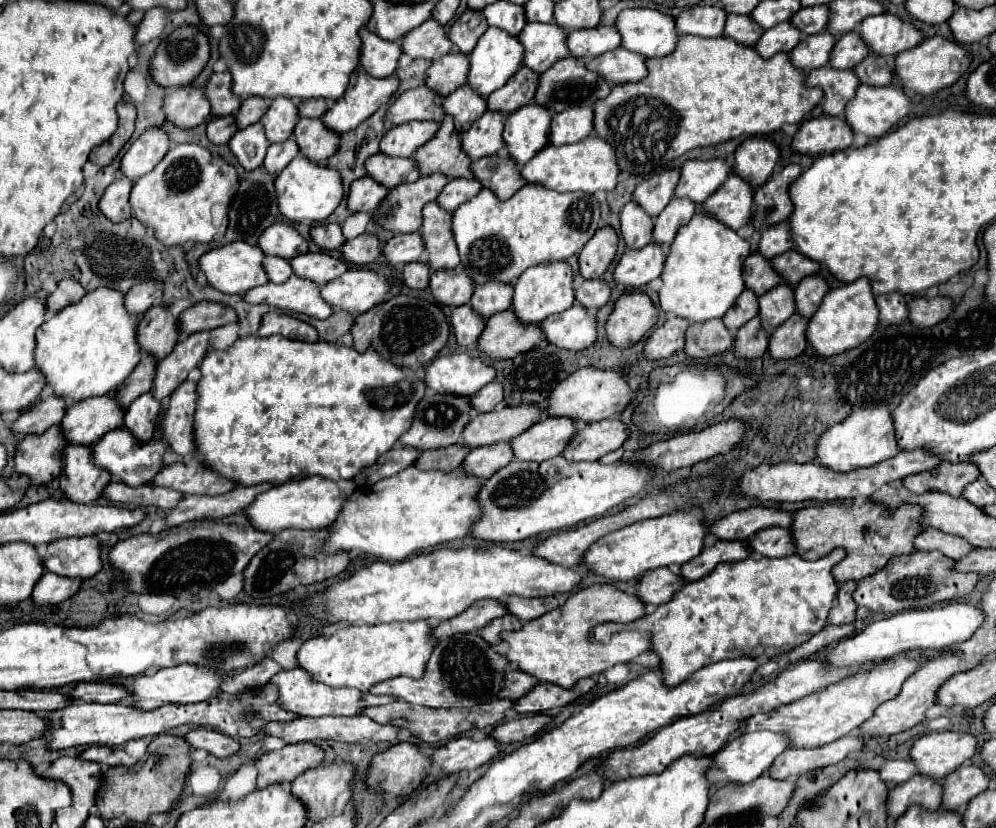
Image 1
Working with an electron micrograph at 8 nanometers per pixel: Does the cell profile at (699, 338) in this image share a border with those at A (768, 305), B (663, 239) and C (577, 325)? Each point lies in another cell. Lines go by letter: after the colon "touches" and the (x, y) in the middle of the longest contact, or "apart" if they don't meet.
A: apart
B: apart
C: apart

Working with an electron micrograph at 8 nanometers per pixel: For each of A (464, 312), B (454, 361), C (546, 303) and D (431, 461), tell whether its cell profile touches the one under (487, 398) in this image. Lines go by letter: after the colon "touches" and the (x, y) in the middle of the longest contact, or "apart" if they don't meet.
A: apart
B: touches (482, 387)
C: apart
D: apart

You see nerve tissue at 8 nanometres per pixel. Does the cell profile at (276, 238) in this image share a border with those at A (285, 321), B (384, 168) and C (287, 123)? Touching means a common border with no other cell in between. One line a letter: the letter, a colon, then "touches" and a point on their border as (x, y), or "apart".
A: apart
B: apart
C: apart

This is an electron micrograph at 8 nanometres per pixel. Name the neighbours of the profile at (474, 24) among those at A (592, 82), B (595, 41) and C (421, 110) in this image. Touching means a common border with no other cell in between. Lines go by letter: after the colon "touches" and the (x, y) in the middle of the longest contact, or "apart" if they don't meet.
A: apart
B: apart
C: apart

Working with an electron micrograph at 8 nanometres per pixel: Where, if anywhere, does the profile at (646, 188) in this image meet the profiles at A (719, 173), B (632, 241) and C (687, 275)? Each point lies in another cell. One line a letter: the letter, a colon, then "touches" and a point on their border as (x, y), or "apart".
A: touches (677, 182)
B: touches (643, 210)
C: apart

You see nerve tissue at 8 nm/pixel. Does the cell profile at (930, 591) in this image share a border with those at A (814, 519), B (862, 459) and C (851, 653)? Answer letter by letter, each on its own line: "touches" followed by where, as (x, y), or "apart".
A: touches (887, 563)
B: apart
C: touches (922, 608)

